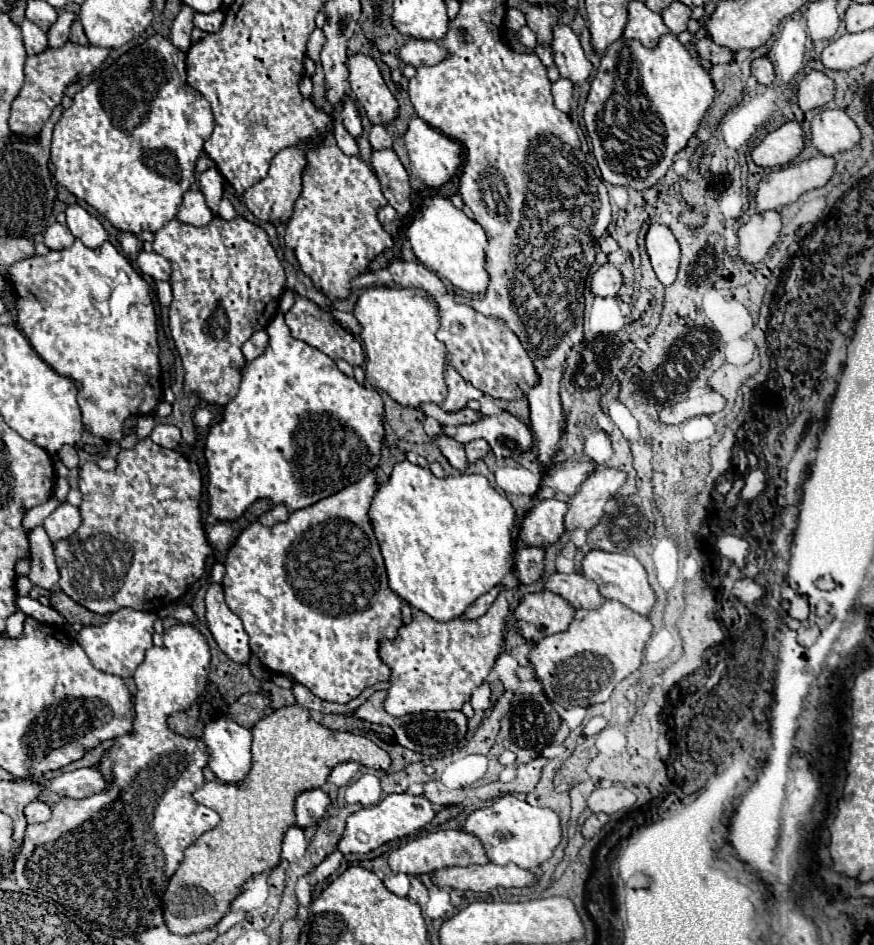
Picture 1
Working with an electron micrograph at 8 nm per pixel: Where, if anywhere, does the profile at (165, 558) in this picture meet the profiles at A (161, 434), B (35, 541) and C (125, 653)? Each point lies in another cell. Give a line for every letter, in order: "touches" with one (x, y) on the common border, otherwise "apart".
A: touches (160, 445)
B: touches (56, 565)
C: touches (133, 608)

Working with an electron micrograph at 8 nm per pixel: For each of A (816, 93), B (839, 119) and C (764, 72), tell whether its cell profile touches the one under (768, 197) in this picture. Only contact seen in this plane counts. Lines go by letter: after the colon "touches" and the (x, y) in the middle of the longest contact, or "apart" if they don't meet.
A: apart
B: touches (828, 155)
C: apart

